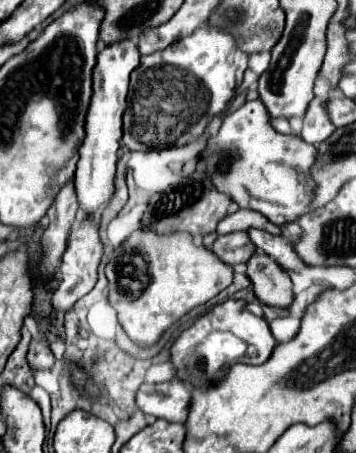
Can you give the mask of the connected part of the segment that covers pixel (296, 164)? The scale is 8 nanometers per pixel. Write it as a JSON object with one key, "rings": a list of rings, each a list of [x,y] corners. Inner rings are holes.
{"rings":[[[257,99],[247,101],[235,113],[225,115],[217,135],[213,135],[199,153],[199,161],[205,163],[205,173],[217,191],[225,193],[241,209],[253,209],[281,227],[285,221],[295,221],[309,211],[305,209],[305,203],[313,197],[309,165],[313,165],[315,151],[317,149],[303,139],[279,135],[271,127],[265,105]],[[221,165],[225,165],[225,169],[221,169]]]}

